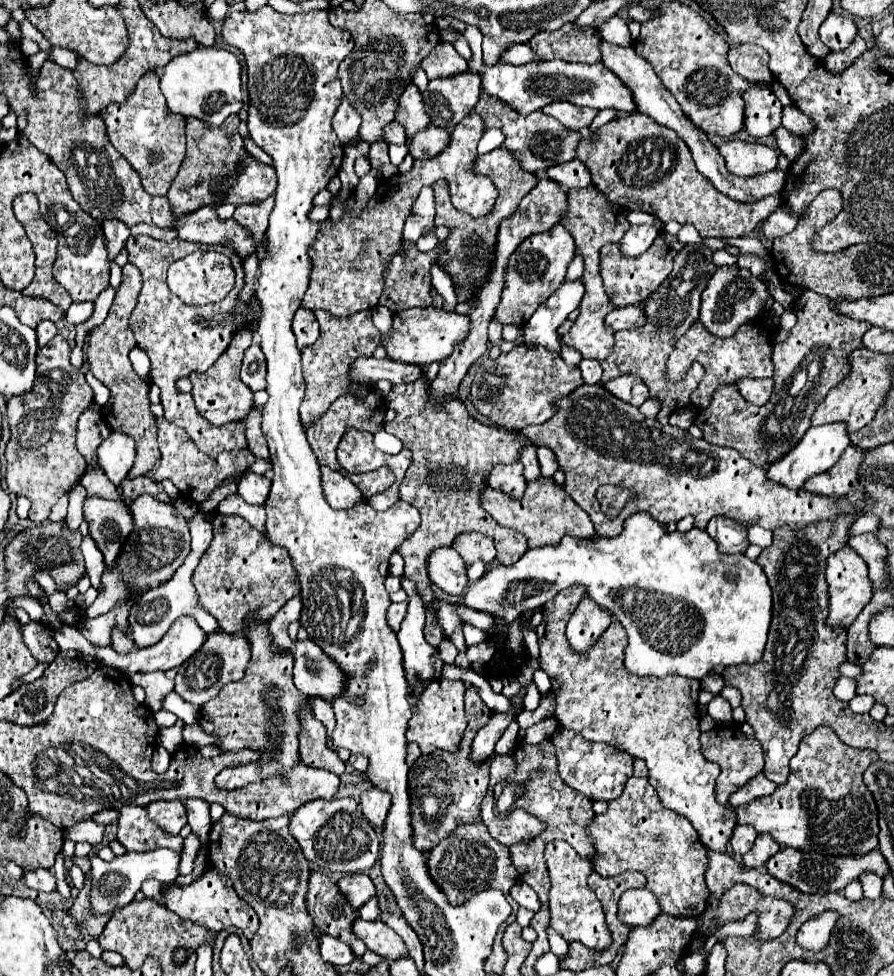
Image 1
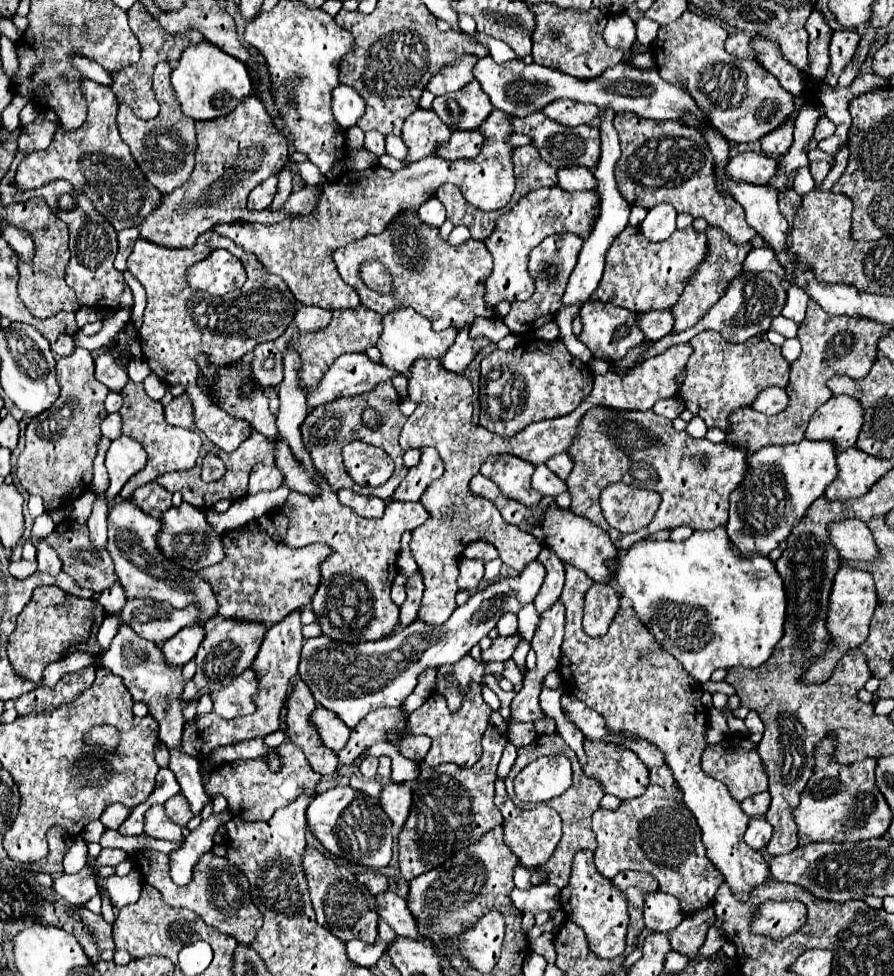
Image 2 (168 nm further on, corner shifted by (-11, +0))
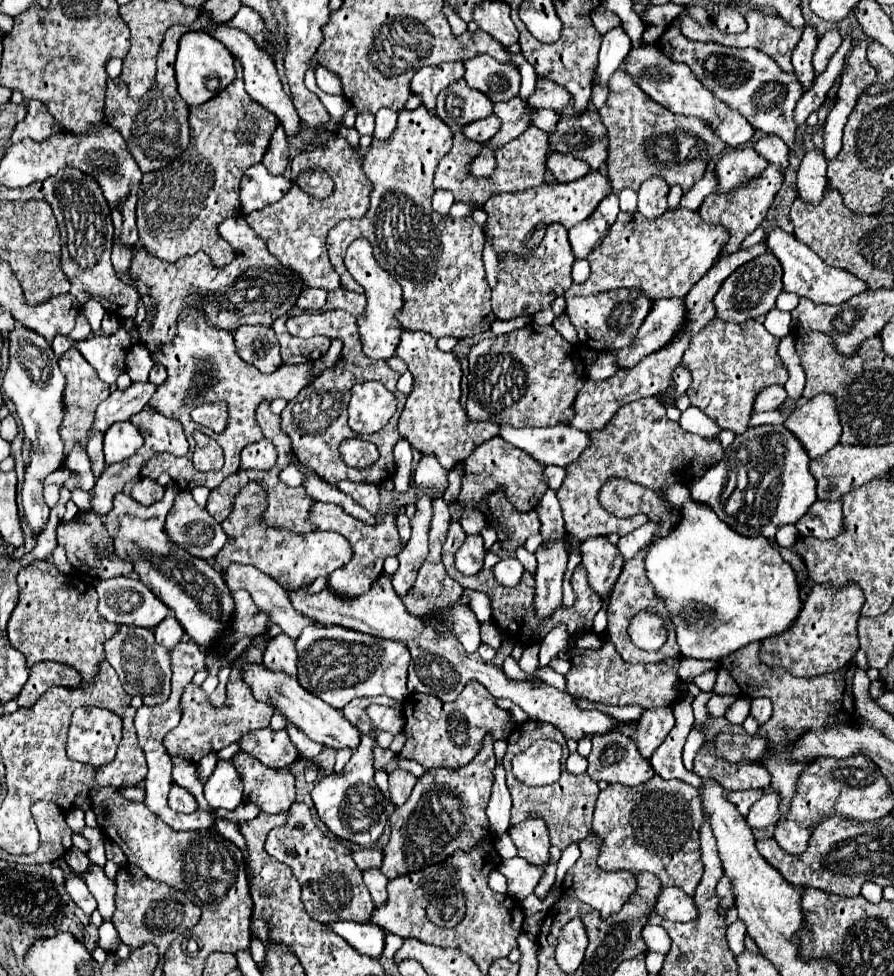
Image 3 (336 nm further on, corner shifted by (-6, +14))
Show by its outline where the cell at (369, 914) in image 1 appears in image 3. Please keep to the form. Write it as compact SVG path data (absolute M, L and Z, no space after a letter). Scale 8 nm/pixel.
M386 934L386 948L384 948L382 956L392 958L394 952L396 952L400 946L402 946L402 938L400 938L400 936L390 936L390 934Z

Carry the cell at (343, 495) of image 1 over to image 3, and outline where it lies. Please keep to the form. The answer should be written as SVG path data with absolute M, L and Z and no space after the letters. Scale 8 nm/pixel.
M340 480L336 484L342 492L350 494L360 506L364 506L366 510L370 510L372 514L378 514L380 512L380 496L378 496L378 486L374 484L356 484L356 482L350 482L350 480Z

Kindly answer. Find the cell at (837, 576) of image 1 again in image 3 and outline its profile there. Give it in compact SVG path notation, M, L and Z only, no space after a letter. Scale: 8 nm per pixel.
M814 584L796 624L782 632L782 636L762 640L760 660L766 666L784 668L790 674L804 678L840 670L858 650L856 622L864 602L866 598L862 596L862 588L858 588L858 584L846 584L846 588L838 590L834 590L832 584Z

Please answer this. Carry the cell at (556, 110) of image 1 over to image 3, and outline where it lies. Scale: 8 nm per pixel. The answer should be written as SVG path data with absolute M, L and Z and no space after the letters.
M538 78L536 92L528 98L528 104L532 104L534 108L550 108L550 110L562 112L570 100L572 96L562 86L552 84L550 80Z

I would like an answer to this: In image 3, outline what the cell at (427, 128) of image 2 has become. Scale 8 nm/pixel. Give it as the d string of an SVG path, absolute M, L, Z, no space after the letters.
M416 108L416 110L402 110L398 114L396 130L388 140L376 140L372 142L368 154L364 156L364 172L372 180L374 190L370 196L370 210L360 220L342 220L338 222L326 240L328 256L334 266L334 270L340 274L340 282L346 290L362 292L364 288L352 280L350 272L344 266L344 254L346 248L358 240L366 238L370 240L374 248L374 256L382 268L386 268L402 286L404 290L404 308L398 316L402 326L406 330L424 330L432 334L434 338L442 336L456 336L466 338L474 334L482 334L490 328L492 318L492 306L490 306L490 288L484 280L484 262L482 262L482 250L484 250L484 232L482 226L474 224L470 218L454 220L450 216L436 214L430 198L432 198L432 178L434 170L444 154L452 148L452 130L428 108Z

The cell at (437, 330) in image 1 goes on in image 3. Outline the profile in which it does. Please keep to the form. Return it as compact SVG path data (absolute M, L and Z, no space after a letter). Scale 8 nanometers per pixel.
M356 240L350 244L348 252L346 252L346 258L344 258L344 264L348 268L348 272L352 274L352 278L364 286L364 294L366 294L366 300L368 300L368 306L366 306L366 314L362 320L358 320L358 328L360 328L360 340L362 340L362 350L368 358L382 358L382 360L388 360L396 354L396 348L398 348L398 340L404 332L402 324L398 322L398 312L402 312L402 288L400 284L396 282L394 276L390 276L376 260L374 260L374 254L372 254L372 248L370 248L370 242L368 240Z

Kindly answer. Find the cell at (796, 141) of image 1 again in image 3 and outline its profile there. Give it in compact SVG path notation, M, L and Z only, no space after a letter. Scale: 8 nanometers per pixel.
M812 148L802 158L802 166L798 170L798 194L806 202L822 200L822 192L826 186L826 166L828 160L820 148Z

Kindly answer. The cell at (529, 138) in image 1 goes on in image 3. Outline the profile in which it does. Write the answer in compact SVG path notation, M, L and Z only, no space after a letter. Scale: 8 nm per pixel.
M586 110L578 116L560 114L556 130L548 136L548 142L556 152L586 160L594 170L598 170L608 156L606 128L596 110Z

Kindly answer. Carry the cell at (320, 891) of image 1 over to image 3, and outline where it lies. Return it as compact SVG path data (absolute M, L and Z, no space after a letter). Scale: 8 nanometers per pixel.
M294 802L290 806L288 822L268 834L266 852L292 868L302 886L304 908L314 920L322 924L332 924L340 920L352 920L360 924L370 922L370 912L374 912L376 906L370 898L368 888L364 886L362 872L356 868L346 846L324 836L316 828L306 804Z

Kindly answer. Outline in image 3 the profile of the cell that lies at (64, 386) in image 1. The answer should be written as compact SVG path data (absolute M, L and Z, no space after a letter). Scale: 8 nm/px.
M70 348L68 352L64 352L64 356L58 360L58 364L60 364L62 374L66 376L66 388L64 388L64 420L62 420L62 424L60 424L60 436L62 436L62 442L64 442L64 448L66 448L66 456L68 456L68 452L74 448L74 444L80 444L80 448L86 448L86 436L88 436L88 430L90 430L90 426L92 426L94 412L96 412L98 404L108 398L110 388L108 388L106 382L102 382L102 380L98 378L96 370L86 362L86 358L78 352L78 348Z

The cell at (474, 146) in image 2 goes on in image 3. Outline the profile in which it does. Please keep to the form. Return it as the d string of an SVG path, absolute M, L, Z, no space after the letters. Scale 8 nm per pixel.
M490 114L482 120L476 120L474 124L468 124L466 128L462 128L462 132L474 142L486 142L498 132L498 128L500 128L500 120L494 114Z

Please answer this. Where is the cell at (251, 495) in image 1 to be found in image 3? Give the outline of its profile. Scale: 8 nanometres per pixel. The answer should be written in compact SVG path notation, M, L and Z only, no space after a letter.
M260 440L242 450L242 470L270 470L276 464L276 450L270 440Z

